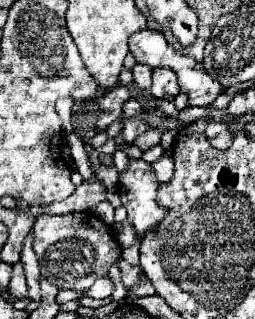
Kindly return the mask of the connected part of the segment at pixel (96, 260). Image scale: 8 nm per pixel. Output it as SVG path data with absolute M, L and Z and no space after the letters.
M91 211L67 213L67 215L39 215L35 219L33 251L37 255L41 275L59 289L87 291L95 279L105 277L109 267L121 257L121 245L117 243L109 225L105 225Z

